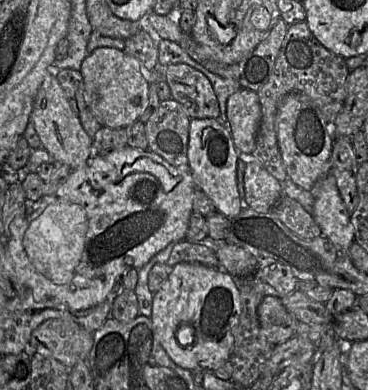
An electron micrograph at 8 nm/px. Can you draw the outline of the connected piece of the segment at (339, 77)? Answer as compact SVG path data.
M305 21L289 25L268 81L257 91L261 121L253 156L268 173L283 183L287 173L277 142L276 116L284 97L291 92L307 95L321 110L333 130L333 123L343 107L350 70L345 59L325 48L310 31Z

